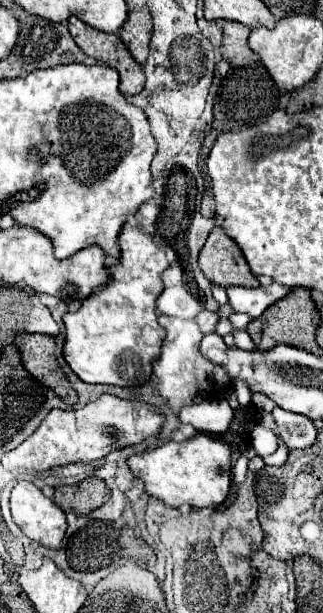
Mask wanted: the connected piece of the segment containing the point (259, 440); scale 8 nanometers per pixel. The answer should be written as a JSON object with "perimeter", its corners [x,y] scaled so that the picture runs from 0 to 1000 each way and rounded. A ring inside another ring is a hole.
{"perimeter":[[[786,693],[786,697],[780,697],[774,716],[780,716],[780,726],[786,726],[786,732],[793,732],[793,739],[799,739],[805,746],[848,739],[854,729],[861,729],[854,710],[848,710],[842,703],[817,700],[811,693]]]}

